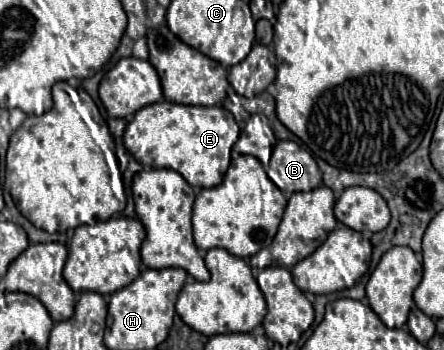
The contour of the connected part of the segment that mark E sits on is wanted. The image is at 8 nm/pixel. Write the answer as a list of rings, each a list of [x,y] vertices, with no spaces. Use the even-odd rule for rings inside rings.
[[[157,101],[135,113],[133,121],[125,129],[123,143],[127,151],[147,169],[157,169],[157,167],[173,169],[181,173],[191,187],[215,187],[221,183],[221,177],[225,175],[225,169],[229,167],[229,153],[237,137],[239,137],[239,125],[233,119],[231,111],[223,107],[217,107],[217,105],[193,107],[193,105],[179,105],[171,101]]]

